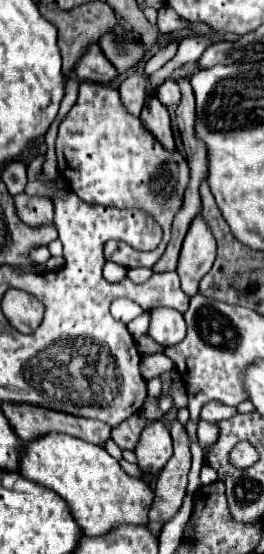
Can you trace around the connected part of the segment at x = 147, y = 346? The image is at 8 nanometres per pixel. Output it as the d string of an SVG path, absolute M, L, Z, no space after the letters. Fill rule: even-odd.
M150 335L140 337L140 339L136 341L136 345L138 345L138 351L140 351L144 357L146 357L146 355L152 355L152 353L162 353L162 351L164 351L164 347L158 345Z

